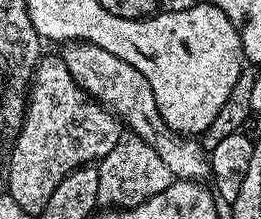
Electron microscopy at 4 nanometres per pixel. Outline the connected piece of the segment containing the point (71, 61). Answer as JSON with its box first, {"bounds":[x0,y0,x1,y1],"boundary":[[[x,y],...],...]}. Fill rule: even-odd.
{"bounds":[63,43,210,183],"boundary":[[[81,43],[73,45],[63,53],[65,66],[71,75],[89,92],[90,97],[101,102],[110,113],[116,115],[127,126],[128,132],[135,134],[171,171],[174,179],[185,182],[201,183],[210,176],[209,153],[204,144],[196,136],[177,133],[167,123],[163,123],[163,115],[159,115],[159,103],[155,103],[155,91],[151,91],[151,83],[143,79],[135,67],[123,63],[111,51],[99,48],[98,45]]]}

